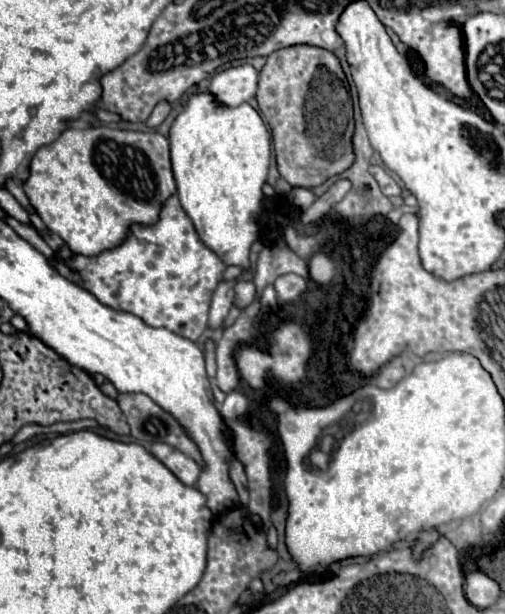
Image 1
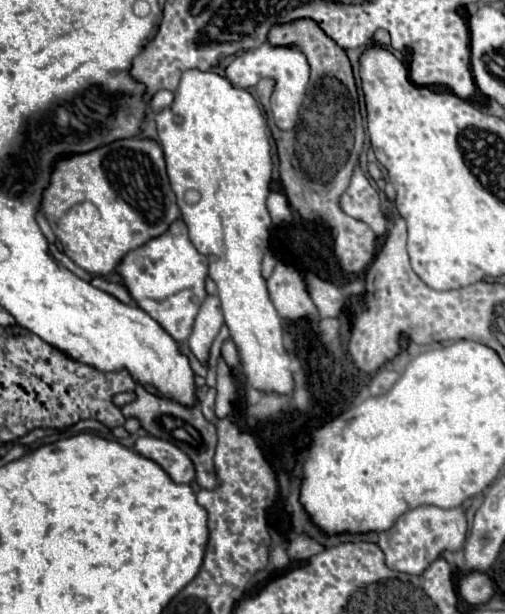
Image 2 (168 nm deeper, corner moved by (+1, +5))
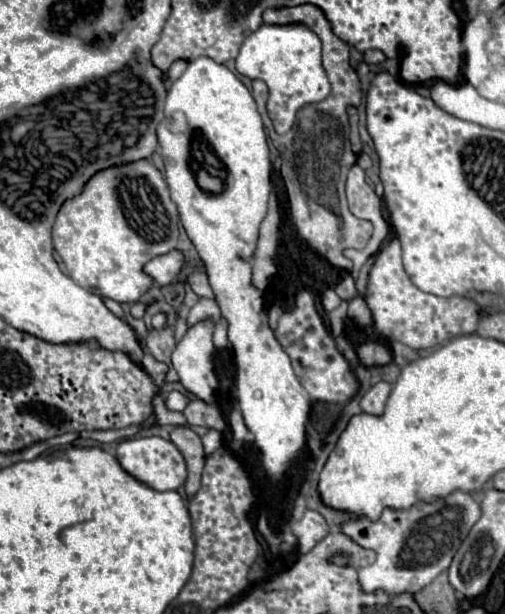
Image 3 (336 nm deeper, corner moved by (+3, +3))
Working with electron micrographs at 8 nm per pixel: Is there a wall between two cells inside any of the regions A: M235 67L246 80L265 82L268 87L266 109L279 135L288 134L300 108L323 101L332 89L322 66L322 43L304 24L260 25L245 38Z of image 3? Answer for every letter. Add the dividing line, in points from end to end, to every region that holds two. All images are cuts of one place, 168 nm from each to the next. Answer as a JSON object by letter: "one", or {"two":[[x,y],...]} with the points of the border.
{"A":"one"}

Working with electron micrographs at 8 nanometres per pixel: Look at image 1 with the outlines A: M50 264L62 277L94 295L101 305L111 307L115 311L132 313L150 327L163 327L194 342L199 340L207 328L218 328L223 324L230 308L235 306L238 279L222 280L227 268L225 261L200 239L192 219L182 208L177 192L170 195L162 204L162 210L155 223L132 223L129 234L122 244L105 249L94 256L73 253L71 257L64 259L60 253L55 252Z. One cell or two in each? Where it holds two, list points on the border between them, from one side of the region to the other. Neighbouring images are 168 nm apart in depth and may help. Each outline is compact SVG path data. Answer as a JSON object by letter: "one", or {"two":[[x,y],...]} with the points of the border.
{"A":{"two":[[223,280],[217,285],[211,295],[207,318],[209,327]]}}

